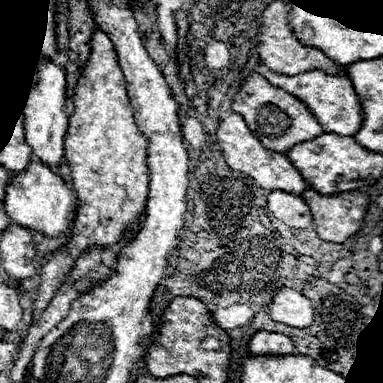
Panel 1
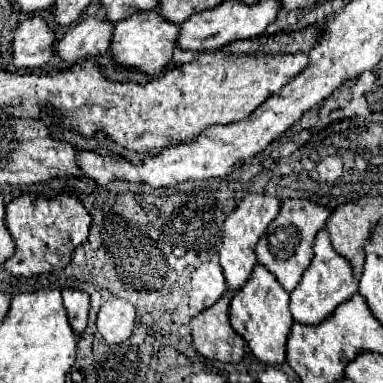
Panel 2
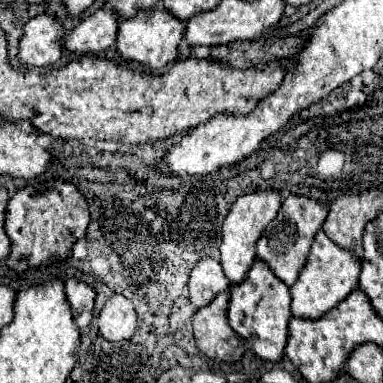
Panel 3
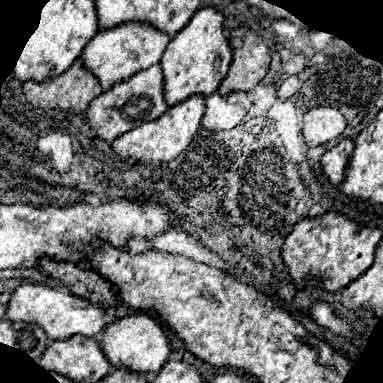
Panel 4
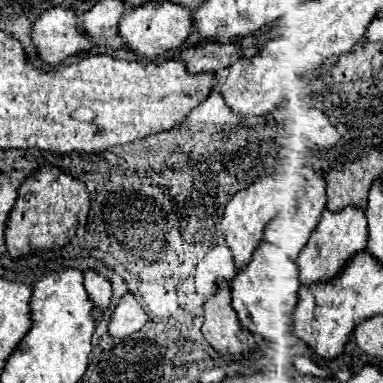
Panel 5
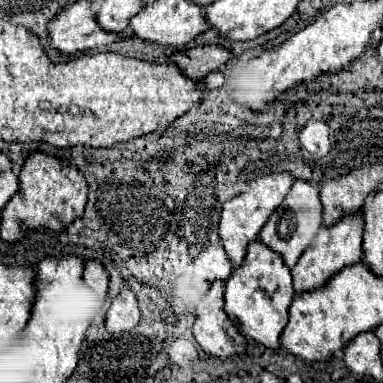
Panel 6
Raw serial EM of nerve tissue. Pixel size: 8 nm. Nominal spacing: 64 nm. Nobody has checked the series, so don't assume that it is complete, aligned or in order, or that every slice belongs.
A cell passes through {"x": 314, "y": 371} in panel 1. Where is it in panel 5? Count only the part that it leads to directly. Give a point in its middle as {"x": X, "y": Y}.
{"x": 54, "y": 357}

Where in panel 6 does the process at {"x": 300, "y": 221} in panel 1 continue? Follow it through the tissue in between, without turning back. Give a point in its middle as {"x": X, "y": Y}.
{"x": 212, "y": 265}

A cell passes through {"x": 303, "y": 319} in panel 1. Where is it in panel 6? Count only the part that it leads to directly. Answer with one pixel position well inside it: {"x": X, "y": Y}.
{"x": 124, "y": 314}

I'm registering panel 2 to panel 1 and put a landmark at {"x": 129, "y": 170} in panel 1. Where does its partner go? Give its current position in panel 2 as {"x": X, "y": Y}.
{"x": 192, "y": 126}

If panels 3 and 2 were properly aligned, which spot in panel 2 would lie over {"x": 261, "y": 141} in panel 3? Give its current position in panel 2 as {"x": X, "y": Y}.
{"x": 261, "y": 141}

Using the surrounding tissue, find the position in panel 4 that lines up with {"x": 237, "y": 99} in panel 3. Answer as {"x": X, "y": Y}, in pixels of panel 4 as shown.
{"x": 103, "y": 245}

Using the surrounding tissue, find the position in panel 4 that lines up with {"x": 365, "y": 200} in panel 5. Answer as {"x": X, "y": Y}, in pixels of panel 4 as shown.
{"x": 64, "y": 76}

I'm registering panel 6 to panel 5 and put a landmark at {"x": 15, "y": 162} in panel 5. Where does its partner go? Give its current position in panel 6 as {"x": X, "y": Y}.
{"x": 15, "y": 155}

